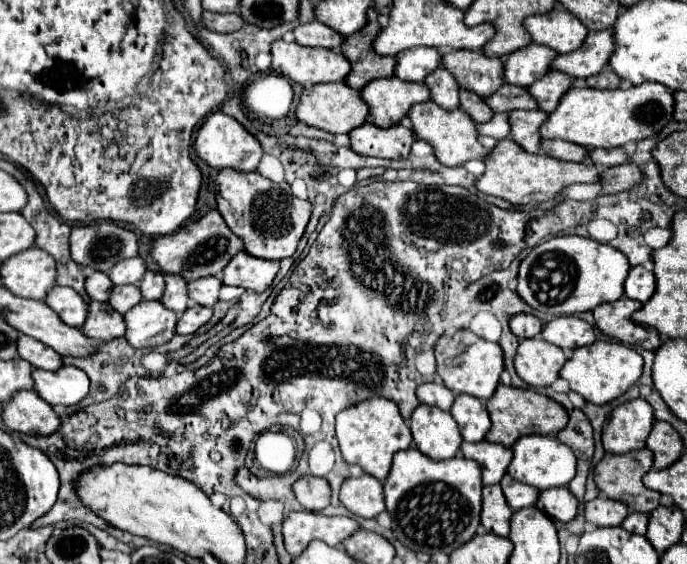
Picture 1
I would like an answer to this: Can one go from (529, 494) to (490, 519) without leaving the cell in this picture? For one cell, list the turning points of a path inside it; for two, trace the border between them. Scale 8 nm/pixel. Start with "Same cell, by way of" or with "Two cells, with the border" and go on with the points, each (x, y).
Two cells, with the border (500, 484), (503, 493), (505, 494), (507, 503), (511, 506), (511, 509), (513, 509), (514, 512)

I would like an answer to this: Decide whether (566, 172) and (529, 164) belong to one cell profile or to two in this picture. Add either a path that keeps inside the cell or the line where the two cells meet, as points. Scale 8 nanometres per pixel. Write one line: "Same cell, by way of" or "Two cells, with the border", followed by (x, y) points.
Same cell, by way of (547, 170)

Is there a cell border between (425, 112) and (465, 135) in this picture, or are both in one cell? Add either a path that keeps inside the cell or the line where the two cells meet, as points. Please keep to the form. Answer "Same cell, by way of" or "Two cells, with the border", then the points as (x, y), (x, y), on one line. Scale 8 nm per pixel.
Same cell, by way of (447, 120)

